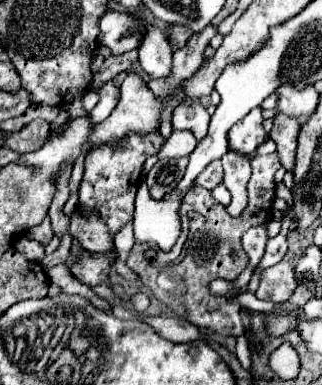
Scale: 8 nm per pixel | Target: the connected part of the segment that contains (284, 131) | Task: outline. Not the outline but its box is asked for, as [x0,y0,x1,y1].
[269,115,299,171]

